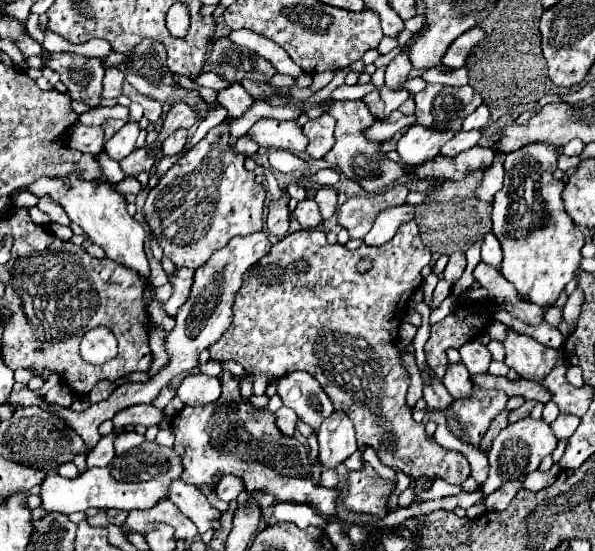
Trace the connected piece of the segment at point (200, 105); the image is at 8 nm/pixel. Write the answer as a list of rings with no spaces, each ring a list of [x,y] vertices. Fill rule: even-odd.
[[[144,39],[144,41],[140,43],[140,47],[136,47],[136,49],[132,51],[132,55],[122,55],[122,53],[112,51],[112,53],[104,59],[104,65],[106,65],[106,67],[118,65],[118,67],[124,71],[126,81],[132,83],[132,87],[134,87],[138,93],[142,93],[144,97],[156,99],[156,101],[160,101],[160,103],[164,103],[164,105],[172,105],[172,103],[182,101],[182,103],[190,105],[190,107],[196,111],[198,119],[204,119],[204,117],[208,115],[208,111],[210,111],[210,109],[208,109],[208,103],[204,101],[204,97],[202,97],[196,89],[182,89],[182,87],[172,79],[172,73],[170,73],[166,67],[160,67],[160,63],[166,63],[166,53],[164,53],[164,47],[160,45],[160,41],[152,41],[152,39]]]

